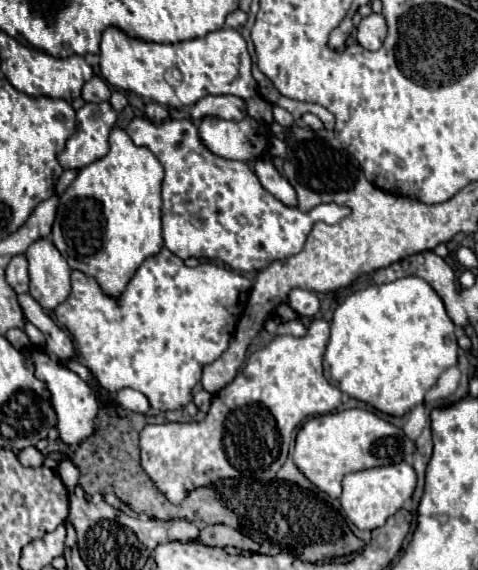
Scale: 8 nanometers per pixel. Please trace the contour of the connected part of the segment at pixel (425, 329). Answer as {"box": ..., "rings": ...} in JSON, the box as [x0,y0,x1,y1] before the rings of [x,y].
{"box":[323,276,457,416],"rings":[[[407,276],[389,284],[375,284],[353,292],[337,306],[331,320],[331,340],[323,356],[323,368],[329,382],[333,382],[341,392],[363,400],[381,412],[403,416],[423,402],[423,396],[449,366],[457,364],[457,354],[455,324],[449,318],[443,300],[423,278]]]}

